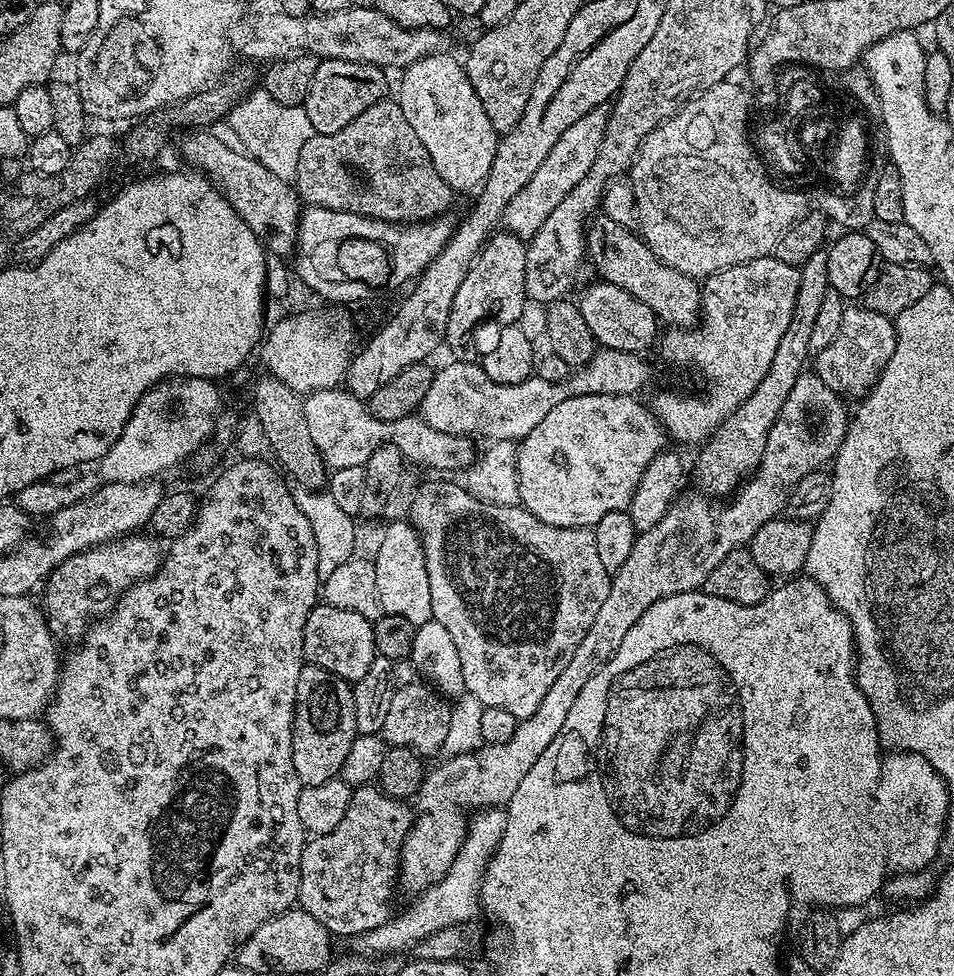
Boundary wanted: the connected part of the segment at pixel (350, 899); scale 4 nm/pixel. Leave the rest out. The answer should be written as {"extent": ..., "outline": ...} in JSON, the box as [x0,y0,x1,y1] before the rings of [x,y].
{"extent":[299,786,413,938],"outline":[[[379,786],[357,787],[342,822],[330,834],[311,837],[304,845],[299,907],[314,914],[336,938],[359,938],[389,923],[394,911],[388,899],[398,888],[400,848],[413,819],[413,809],[405,801],[390,798]]]}

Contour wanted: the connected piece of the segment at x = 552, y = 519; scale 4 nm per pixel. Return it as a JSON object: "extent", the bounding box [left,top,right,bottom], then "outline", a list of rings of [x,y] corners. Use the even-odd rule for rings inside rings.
{"extent":[516,394,666,528],"outline":[[[586,394],[585,396],[571,396],[566,398],[566,402],[558,402],[530,434],[526,434],[524,439],[519,441],[516,453],[518,454],[518,486],[520,487],[519,503],[529,512],[534,514],[542,522],[550,526],[562,526],[563,528],[592,528],[605,514],[614,514],[623,512],[631,504],[631,498],[634,497],[635,487],[638,486],[642,472],[646,470],[647,463],[665,447],[666,433],[655,412],[647,403],[644,404],[636,396],[615,396],[614,394]]]}

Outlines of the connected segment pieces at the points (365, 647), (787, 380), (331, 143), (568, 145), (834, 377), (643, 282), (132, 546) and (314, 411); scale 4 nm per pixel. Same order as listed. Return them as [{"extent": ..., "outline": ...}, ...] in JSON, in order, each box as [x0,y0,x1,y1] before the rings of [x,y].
[{"extent":[304,603,376,682],"outline":[[[317,603],[306,618],[304,631],[304,658],[309,664],[316,664],[322,670],[330,670],[338,678],[354,682],[370,670],[370,662],[376,657],[373,621],[354,614],[354,610],[338,610],[338,606]]]},{"extent":[694,249,830,498],"outline":[[[820,249],[810,254],[806,262],[800,266],[798,296],[795,298],[794,312],[790,323],[778,342],[770,369],[762,378],[754,393],[746,398],[746,402],[730,413],[719,427],[699,447],[694,466],[694,476],[701,488],[709,495],[724,498],[731,495],[759,466],[762,454],[765,453],[766,438],[774,422],[780,416],[781,408],[800,375],[805,371],[804,362],[809,361],[811,331],[815,325],[816,315],[822,306],[823,299],[830,291],[829,274],[827,273],[827,249]]]},{"extent":[294,98,454,224],"outline":[[[385,98],[374,102],[350,126],[334,134],[314,135],[298,159],[294,187],[301,201],[313,208],[329,208],[391,224],[416,224],[449,211],[454,193],[418,142],[399,103]]]},{"extent":[502,106,609,238],"outline":[[[604,106],[592,109],[568,130],[563,131],[550,154],[546,154],[542,166],[538,166],[534,178],[530,178],[530,182],[526,182],[526,186],[518,190],[514,198],[510,198],[510,206],[506,206],[502,219],[507,231],[521,238],[538,234],[538,230],[542,230],[542,222],[550,218],[551,212],[562,203],[562,198],[566,198],[566,194],[570,194],[570,190],[574,190],[574,186],[578,186],[578,182],[582,182],[582,178],[590,174],[594,158],[598,158],[598,146],[602,146],[602,138],[606,138],[608,113],[609,109]]]},{"extent":[814,306,896,398],"outline":[[[863,306],[845,307],[842,326],[834,342],[830,342],[826,350],[815,353],[814,374],[822,378],[822,382],[826,382],[826,386],[830,386],[830,390],[839,396],[863,398],[878,382],[886,362],[890,362],[890,354],[894,354],[895,345],[896,326],[893,317],[883,316]]]},{"extent":[586,214,701,330],"outline":[[[600,214],[589,223],[586,229],[586,256],[596,267],[601,281],[614,286],[622,286],[626,294],[634,294],[638,302],[646,302],[654,310],[657,320],[665,325],[687,330],[699,321],[701,285],[697,277],[687,276],[682,270],[676,270],[662,262],[650,250],[643,235],[632,233],[626,224],[619,224]]]},{"extent":[42,534,162,641],"outline":[[[129,534],[76,552],[59,564],[42,585],[42,613],[53,637],[65,636],[73,641],[83,637],[93,621],[107,616],[116,607],[116,601],[126,589],[153,576],[160,569],[162,559],[162,548],[155,543],[159,544],[151,535]]]},{"extent":[302,386,476,470],"outline":[[[338,386],[307,393],[302,403],[310,438],[318,446],[325,464],[332,470],[365,466],[372,453],[383,444],[396,446],[409,463],[418,462],[436,470],[464,470],[476,458],[476,449],[474,450],[473,441],[469,437],[436,431],[416,414],[392,420],[374,418],[365,401],[357,399],[347,389]]]}]

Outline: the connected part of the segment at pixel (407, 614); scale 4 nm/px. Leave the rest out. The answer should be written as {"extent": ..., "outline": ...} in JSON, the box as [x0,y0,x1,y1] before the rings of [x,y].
{"extent":[372,519,432,626],"outline":[[[407,519],[393,520],[384,524],[384,533],[380,536],[380,545],[372,560],[374,579],[378,585],[378,602],[382,602],[385,616],[406,618],[406,622],[417,626],[432,619],[430,606],[430,578],[426,575],[426,558],[423,542],[416,527]]]}

